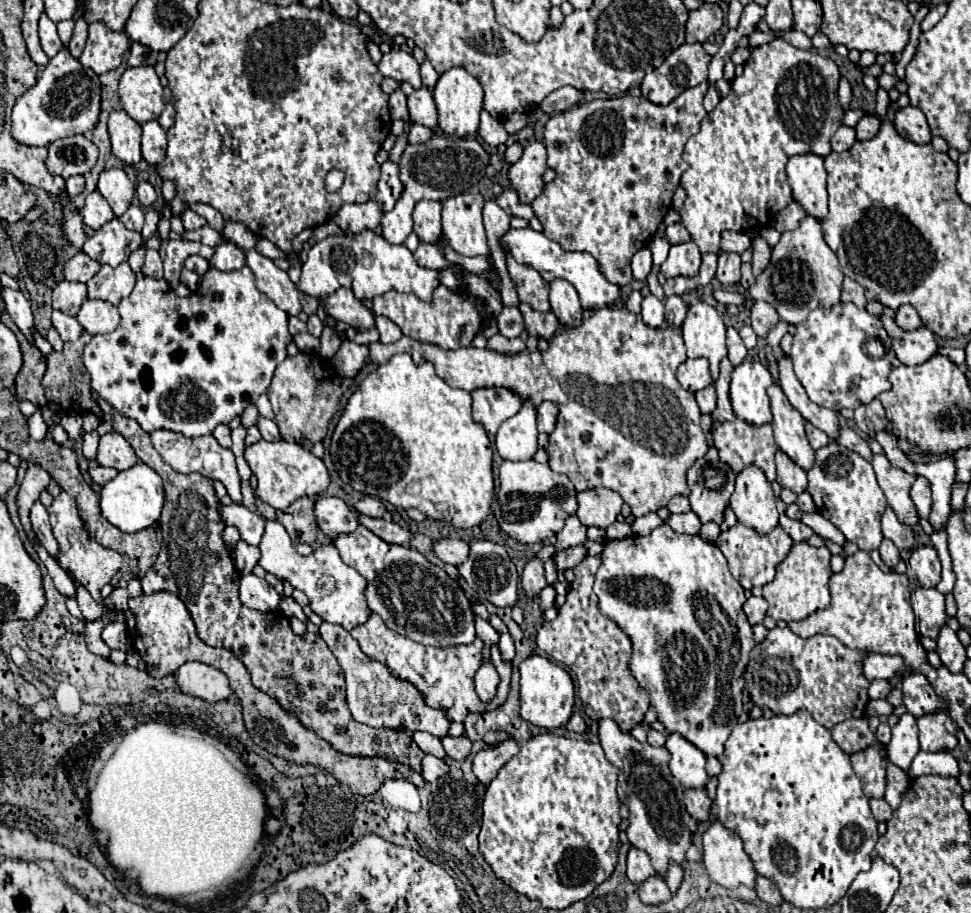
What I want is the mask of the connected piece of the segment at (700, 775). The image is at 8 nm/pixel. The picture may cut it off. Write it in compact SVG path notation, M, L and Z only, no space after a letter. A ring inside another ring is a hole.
M670 734L666 740L666 748L670 750L670 770L674 778L680 780L684 788L702 788L708 782L706 774L706 756L692 742L688 742L680 734Z

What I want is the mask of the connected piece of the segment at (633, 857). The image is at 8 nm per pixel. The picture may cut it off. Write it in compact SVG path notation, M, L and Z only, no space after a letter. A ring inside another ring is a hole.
M630 848L628 852L628 868L626 868L626 876L630 882L634 884L640 884L644 882L646 878L654 876L656 870L648 858L648 854L644 854L644 850L636 850L636 848Z

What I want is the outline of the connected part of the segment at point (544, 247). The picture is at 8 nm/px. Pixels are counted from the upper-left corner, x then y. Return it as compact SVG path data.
M510 228L502 238L500 246L504 254L512 256L520 264L528 264L540 272L540 276L546 282L552 282L554 278L564 278L568 280L580 294L582 308L602 308L608 304L614 304L620 298L620 288L616 284L610 284L598 270L598 262L586 254L586 252L566 252L562 250L556 242L546 238L540 232L534 232L532 228Z

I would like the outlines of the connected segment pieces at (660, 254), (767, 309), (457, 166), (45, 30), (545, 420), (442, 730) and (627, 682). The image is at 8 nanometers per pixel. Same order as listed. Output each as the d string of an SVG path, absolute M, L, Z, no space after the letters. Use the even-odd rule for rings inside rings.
M654 238L649 244L651 248L653 265L660 266L666 260L666 254L668 254L668 240L666 238Z
M754 302L750 318L752 318L752 328L758 336L766 336L768 330L772 330L780 320L776 310L772 310L772 306L768 306L768 302Z
M434 132L434 136L428 142L408 144L402 158L398 160L400 182L404 184L404 190L394 210L386 212L382 218L382 236L390 244L402 244L406 236L412 232L412 210L418 200L430 198L442 202L444 198L470 190L486 176L488 164L490 164L490 154L484 150L484 146L478 140L472 138L450 138Z
M46 14L40 16L40 30L38 32L40 32L40 44L42 44L44 52L46 52L46 56L48 58L54 58L60 52L62 42L60 42L56 24Z
M542 402L538 408L536 408L536 414L538 414L538 432L546 432L550 434L556 426L556 416L558 416L558 410L552 402Z
M322 622L320 624L320 636L328 644L328 648L334 652L334 656L338 658L338 662L344 670L346 700L348 700L348 706L350 706L354 720L368 724L368 726L374 726L374 728L382 728L382 726L384 728L396 728L396 726L404 724L412 732L424 730L424 732L430 732L438 738L446 736L450 722L448 722L444 710L434 710L434 708L426 706L422 694L412 684L394 678L392 672L384 664L370 660L360 650L358 642L350 636L348 630L344 630L342 626L330 624L330 622Z
M586 556L576 568L574 568L574 582L570 584L568 596L564 606L558 610L556 620L546 622L540 632L538 632L538 648L544 650L550 658L558 660L560 664L568 666L576 680L578 680L578 692L580 692L580 700L582 700L582 708L588 714L588 718L600 722L604 718L612 718L620 730L630 732L634 726L644 722L644 714L650 708L650 698L648 692L636 682L636 678L632 678L632 670L630 670L630 658L632 658L632 640L620 630L620 626L616 626L616 622L612 622L610 618L604 618L604 614L600 614L598 602L596 602L596 594L592 590L594 586L594 574L600 568L600 556Z

